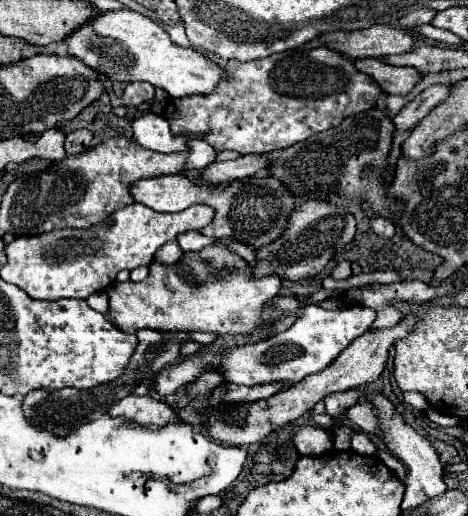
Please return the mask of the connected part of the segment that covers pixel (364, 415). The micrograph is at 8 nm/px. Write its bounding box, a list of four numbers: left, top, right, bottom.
[345,402,377,434]

